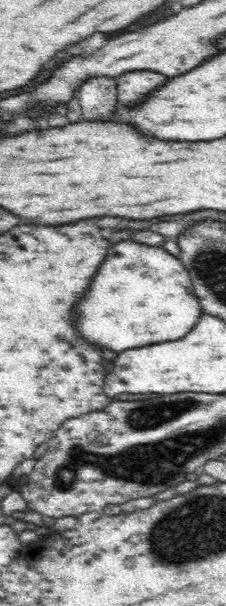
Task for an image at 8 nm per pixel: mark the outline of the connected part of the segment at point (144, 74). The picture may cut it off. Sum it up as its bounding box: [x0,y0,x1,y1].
[115,71,168,107]

